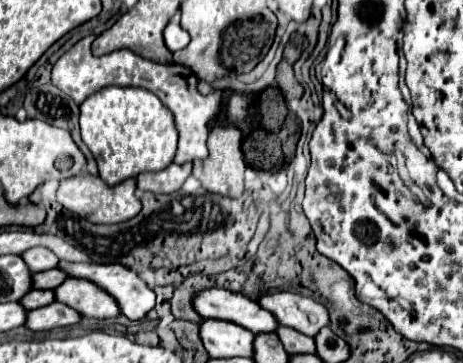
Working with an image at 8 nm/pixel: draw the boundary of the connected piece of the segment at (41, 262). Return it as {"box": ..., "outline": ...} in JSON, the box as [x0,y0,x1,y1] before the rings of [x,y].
{"box":[24,247,60,273],"outline":[[[34,247],[34,249],[28,249],[24,253],[24,261],[28,263],[30,271],[34,273],[40,273],[40,271],[48,271],[48,269],[54,269],[58,267],[60,259],[46,247]]]}

